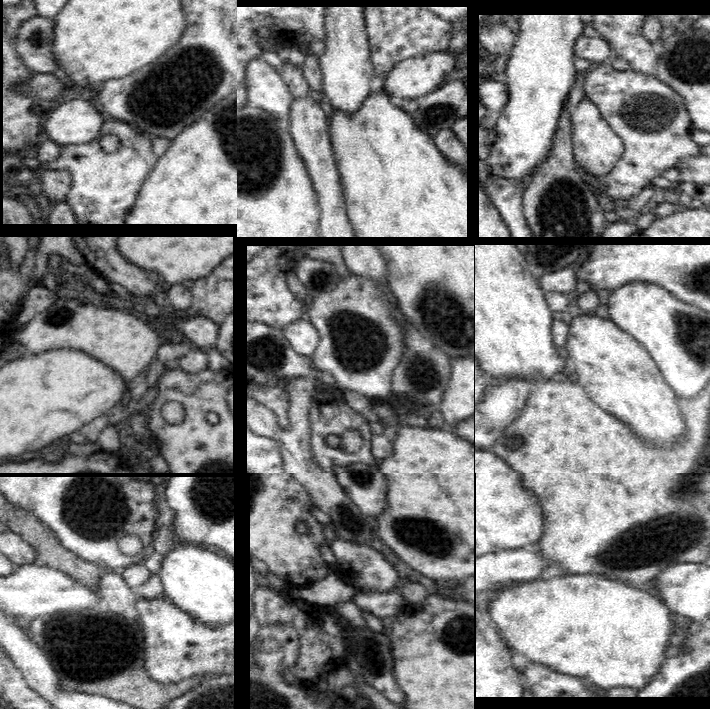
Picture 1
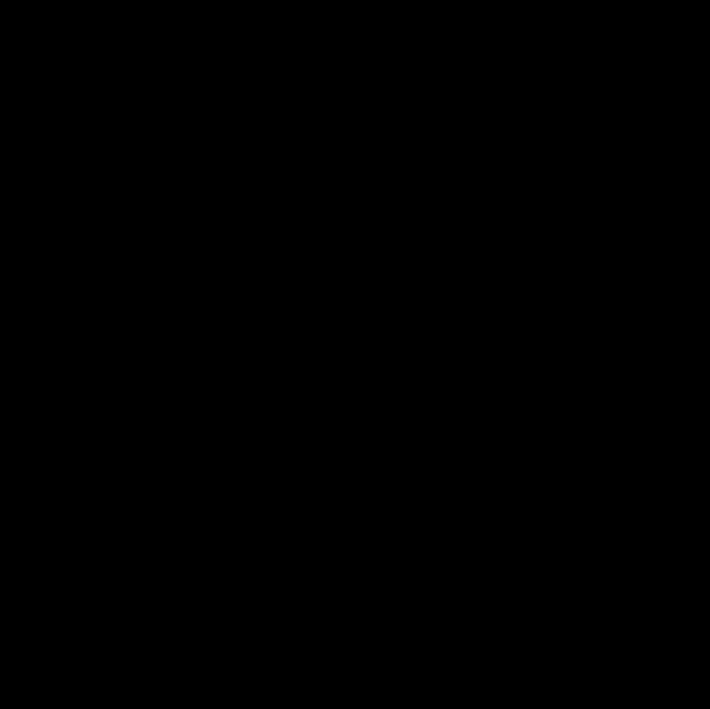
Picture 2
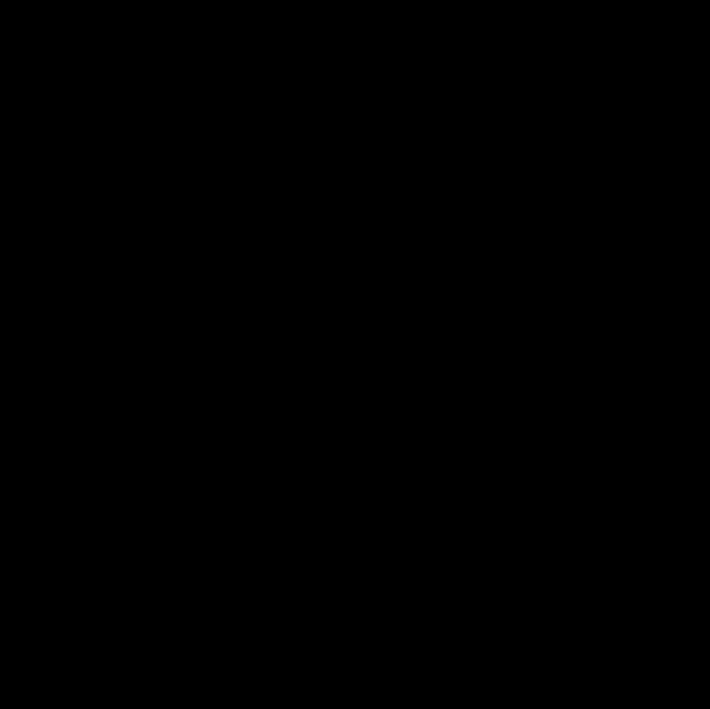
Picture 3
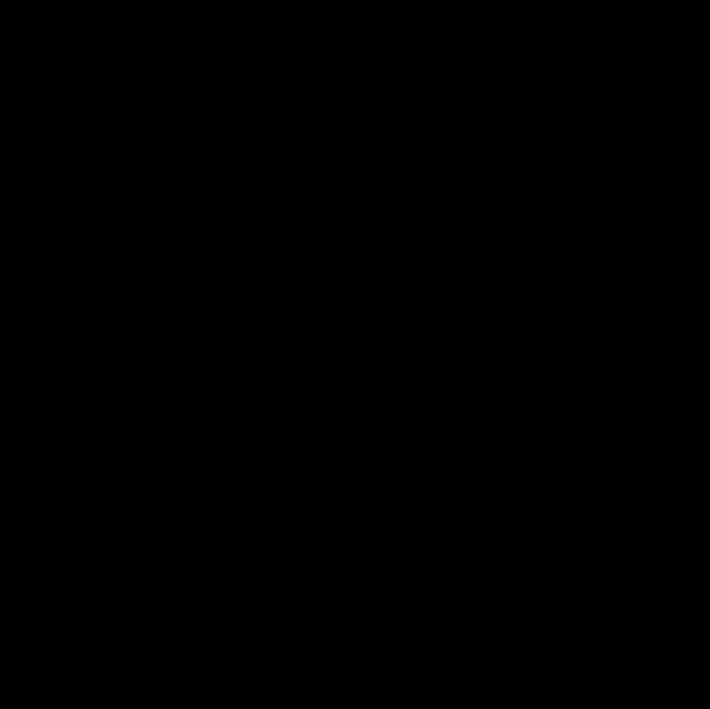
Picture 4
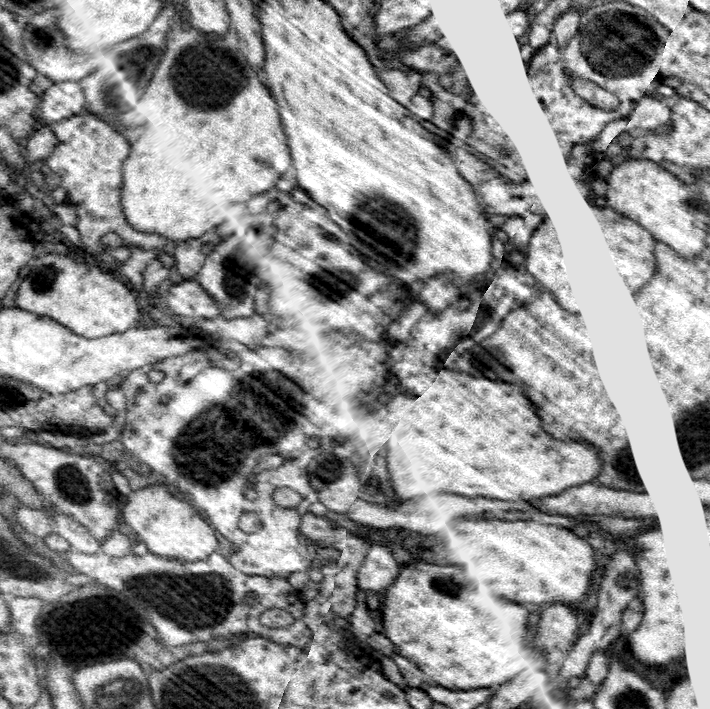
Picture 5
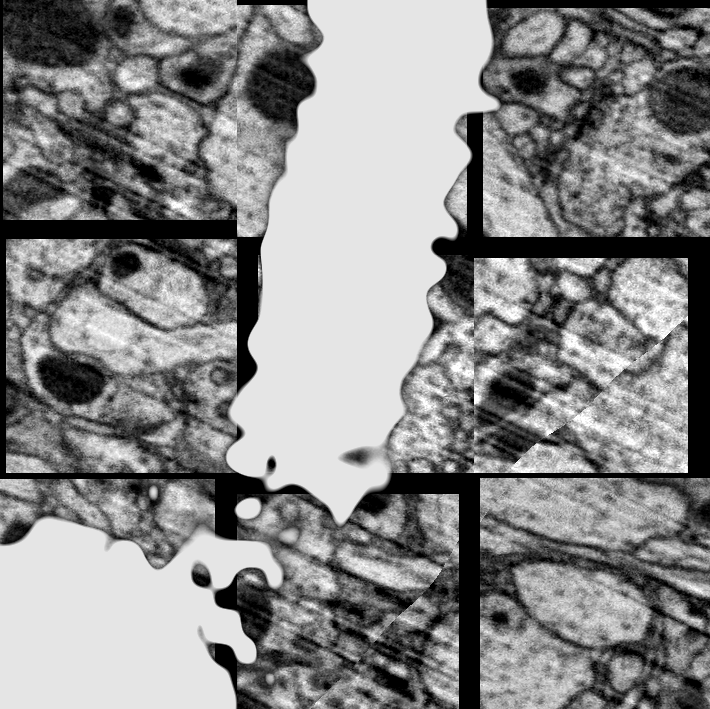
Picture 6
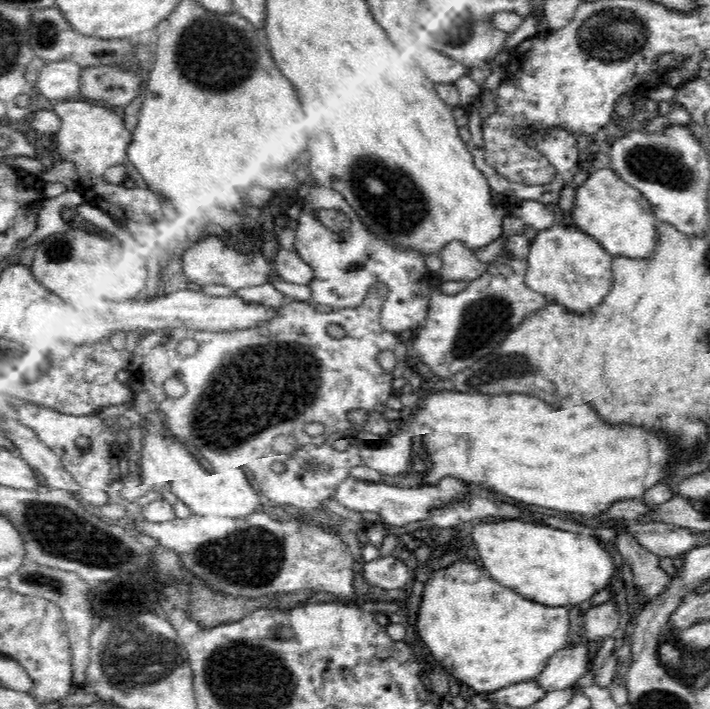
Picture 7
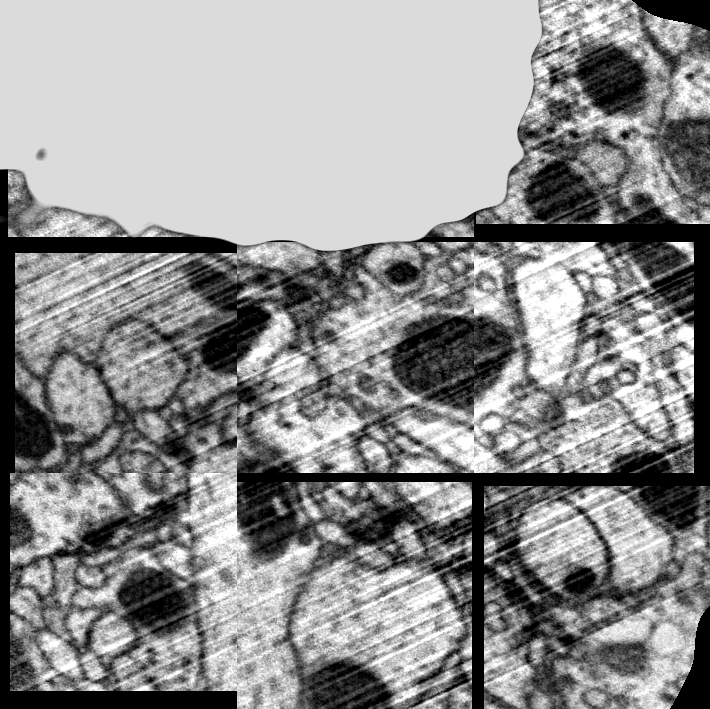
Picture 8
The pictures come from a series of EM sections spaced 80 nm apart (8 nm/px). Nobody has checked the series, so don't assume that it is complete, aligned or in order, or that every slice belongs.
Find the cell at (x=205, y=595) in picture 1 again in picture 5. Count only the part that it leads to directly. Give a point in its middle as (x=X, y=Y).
(x=169, y=528)

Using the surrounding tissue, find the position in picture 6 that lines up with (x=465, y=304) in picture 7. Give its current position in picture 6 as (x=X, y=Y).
(x=493, y=371)

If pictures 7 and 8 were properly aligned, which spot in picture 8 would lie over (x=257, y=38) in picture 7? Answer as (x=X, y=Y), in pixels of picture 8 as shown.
(x=306, y=693)

